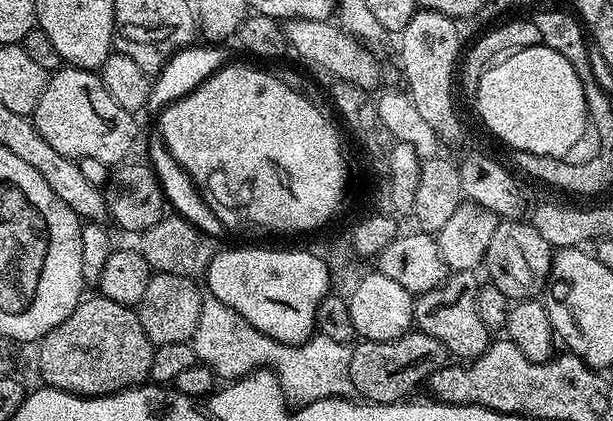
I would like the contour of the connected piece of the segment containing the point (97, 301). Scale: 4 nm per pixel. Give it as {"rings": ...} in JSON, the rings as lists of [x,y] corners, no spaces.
{"rings":[[[99,295],[85,296],[74,312],[62,319],[38,342],[40,348],[40,377],[49,389],[61,389],[79,397],[105,397],[123,389],[145,384],[150,378],[150,359],[154,348],[152,340],[142,331],[140,314],[133,306],[114,303]]]}

